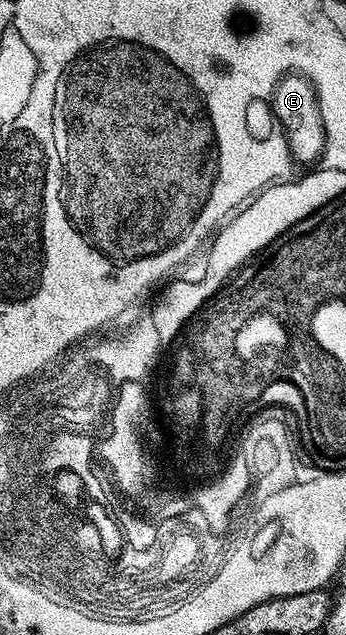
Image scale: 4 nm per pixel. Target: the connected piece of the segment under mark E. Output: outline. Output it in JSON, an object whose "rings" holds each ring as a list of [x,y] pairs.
{"rings":[[[283,69],[267,92],[264,103],[274,120],[279,136],[285,140],[290,162],[322,162],[326,150],[327,131],[323,128],[323,114],[317,83],[309,74],[297,69]]]}

